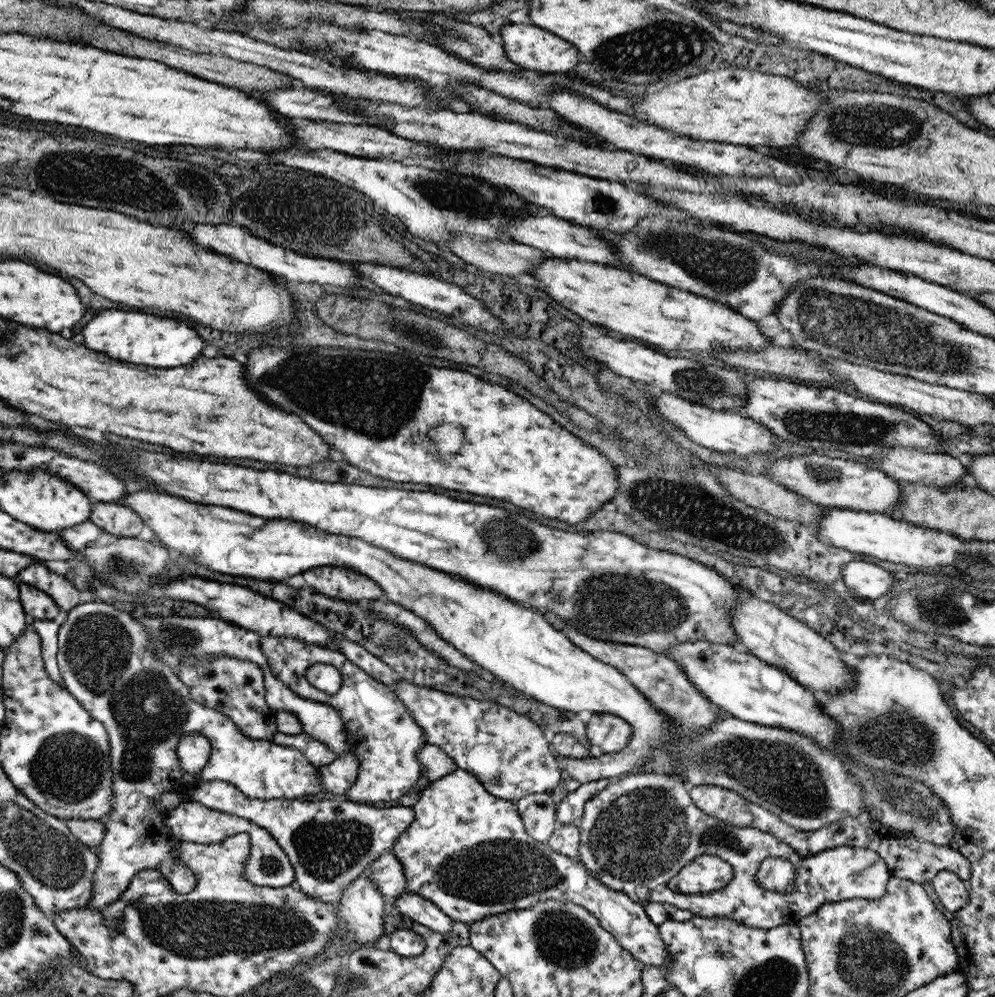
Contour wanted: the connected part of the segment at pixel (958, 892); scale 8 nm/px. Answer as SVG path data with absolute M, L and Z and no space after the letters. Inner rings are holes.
M940 871L931 879L931 888L939 902L951 914L965 906L968 901L967 885L956 875L948 871Z

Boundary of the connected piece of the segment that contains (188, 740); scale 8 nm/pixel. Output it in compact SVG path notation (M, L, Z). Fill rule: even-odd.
M198 732L181 736L176 747L176 756L180 769L187 775L195 775L208 762L208 756L211 754L211 744Z

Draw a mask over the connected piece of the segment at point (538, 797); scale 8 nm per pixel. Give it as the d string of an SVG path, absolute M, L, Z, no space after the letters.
M549 793L528 794L517 801L516 808L524 822L525 833L537 842L546 843L557 826L556 806Z

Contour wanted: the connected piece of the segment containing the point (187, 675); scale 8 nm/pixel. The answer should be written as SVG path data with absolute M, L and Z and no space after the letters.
M220 656L206 661L196 660L189 667L181 666L176 675L187 686L194 701L228 716L245 736L265 741L275 733L274 712L264 700L265 676L258 664L237 657Z

